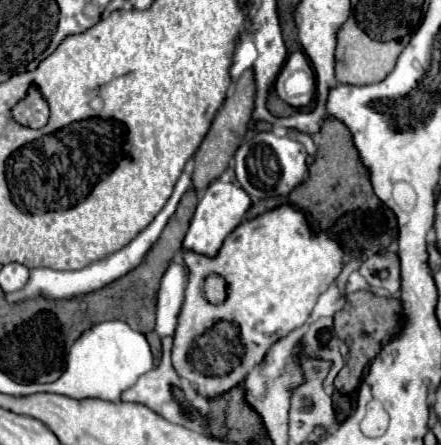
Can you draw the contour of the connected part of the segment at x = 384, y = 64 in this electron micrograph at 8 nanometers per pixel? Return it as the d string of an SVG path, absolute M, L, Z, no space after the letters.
M347 20L341 26L341 32L337 32L337 52L335 52L335 80L341 84L375 84L381 82L397 62L397 56L401 54L401 42L391 40L389 44L381 44L377 40L369 40L353 20Z

